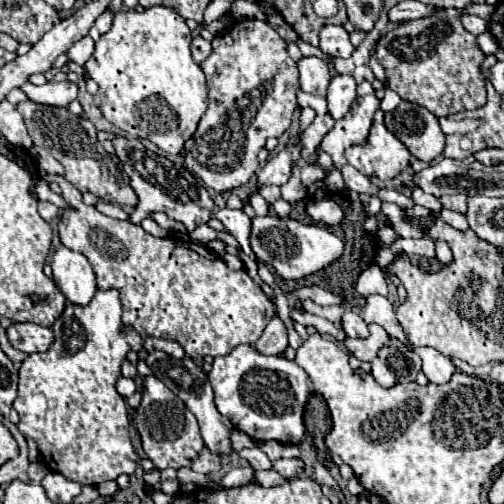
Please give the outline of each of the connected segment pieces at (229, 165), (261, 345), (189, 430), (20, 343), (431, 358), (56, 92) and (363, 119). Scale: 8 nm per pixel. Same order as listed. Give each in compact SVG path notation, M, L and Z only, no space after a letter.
M238 20L224 34L216 36L214 52L200 64L208 82L208 110L202 116L198 130L184 146L186 168L204 182L206 188L226 192L246 184L258 170L258 152L270 136L282 136L292 122L298 92L298 68L286 52L284 38L262 20Z
M274 316L254 346L260 354L284 354L288 348L288 330L284 322Z
M152 374L144 376L142 382L144 382L144 392L142 392L140 414L136 414L136 428L142 436L144 452L156 464L158 470L164 470L168 466L176 470L182 466L190 466L192 460L198 456L198 452L204 448L195 416L156 376Z
M12 324L8 330L8 340L12 342L14 348L34 354L34 352L46 352L48 346L54 342L54 330L44 328L40 324Z
M414 348L414 354L422 358L422 372L434 384L446 384L456 370L452 360L434 348Z
M26 82L22 90L28 94L32 102L48 104L48 106L68 106L78 96L78 84L76 82L48 82L44 86L34 86Z
M368 80L360 82L358 96L352 102L350 112L342 120L338 120L334 124L334 128L324 136L322 144L311 155L309 162L317 162L318 152L326 150L332 156L334 166L340 170L346 164L344 150L352 144L362 144L366 140L368 130L372 126L374 112L378 110L378 106L380 106L380 100L376 98L372 82L368 82Z

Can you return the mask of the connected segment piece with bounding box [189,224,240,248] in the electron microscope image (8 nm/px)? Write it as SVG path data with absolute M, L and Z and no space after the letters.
M202 224L189 233L190 240L206 245L208 241L221 239L226 244L240 248L237 240L228 233L217 231L209 227L207 224Z

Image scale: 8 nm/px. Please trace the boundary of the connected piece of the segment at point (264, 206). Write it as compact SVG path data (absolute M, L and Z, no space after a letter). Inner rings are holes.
M254 192L254 194L250 196L250 206L256 210L258 216L266 216L266 214L268 214L268 202L266 202L258 192Z

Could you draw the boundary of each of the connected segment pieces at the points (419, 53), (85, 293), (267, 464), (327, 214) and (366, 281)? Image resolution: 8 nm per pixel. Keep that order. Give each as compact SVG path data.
M440 8L434 14L410 22L400 22L394 26L394 30L388 30L380 36L378 48L376 48L376 60L384 66L388 86L398 92L402 100L416 102L418 106L430 110L434 116L452 116L466 110L482 108L486 102L486 86L484 76L480 74L480 64L484 62L484 54L476 46L476 36L468 34L460 22L460 16L466 14L466 10L452 10L452 8Z
M60 244L52 258L52 270L54 282L68 302L84 306L92 300L96 292L96 276L84 254Z
M258 446L244 448L238 454L240 454L240 458L246 458L254 470L270 470L272 468L272 462L268 460L268 456Z
M332 199L318 202L314 201L306 207L306 212L310 214L310 218L312 218L314 222L324 222L324 224L328 224L328 226L340 224L340 220L344 217L342 209Z
M370 264L360 276L358 276L358 282L356 282L356 290L358 294L378 294L380 292L380 280L386 280L380 266L376 264Z

